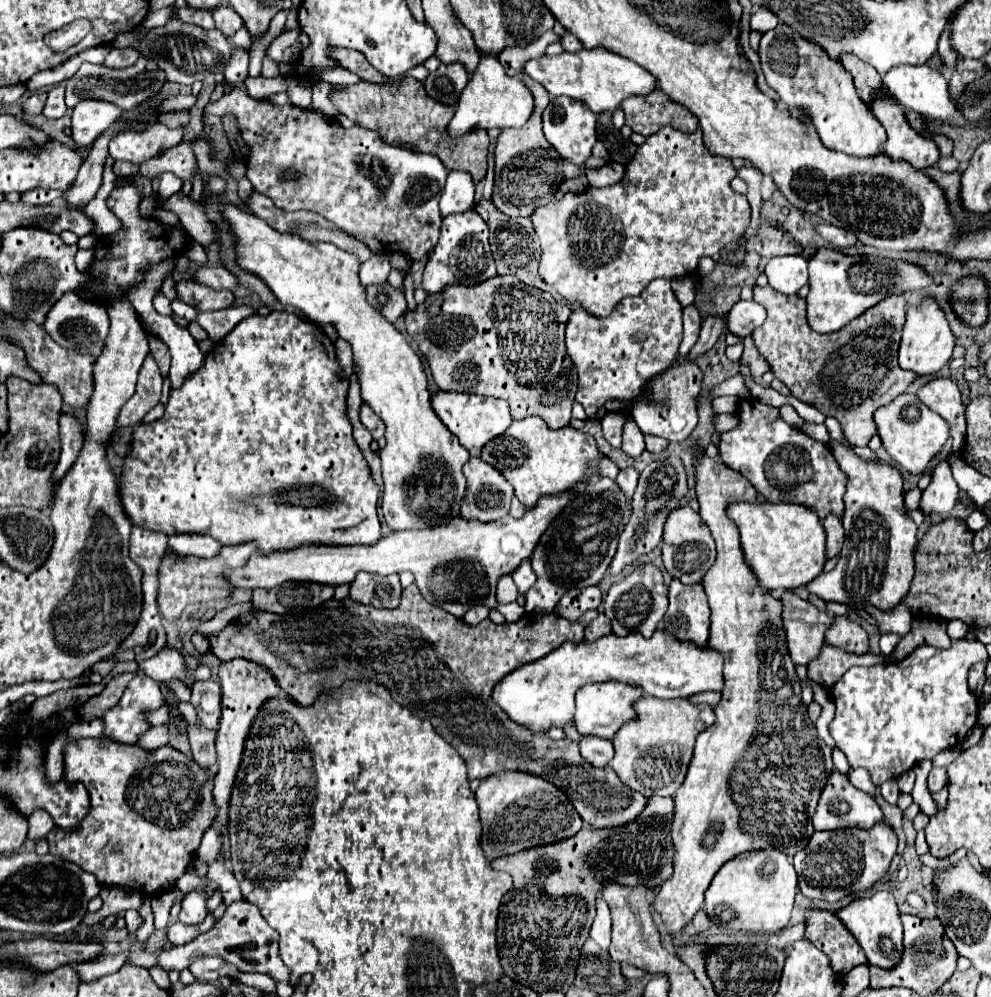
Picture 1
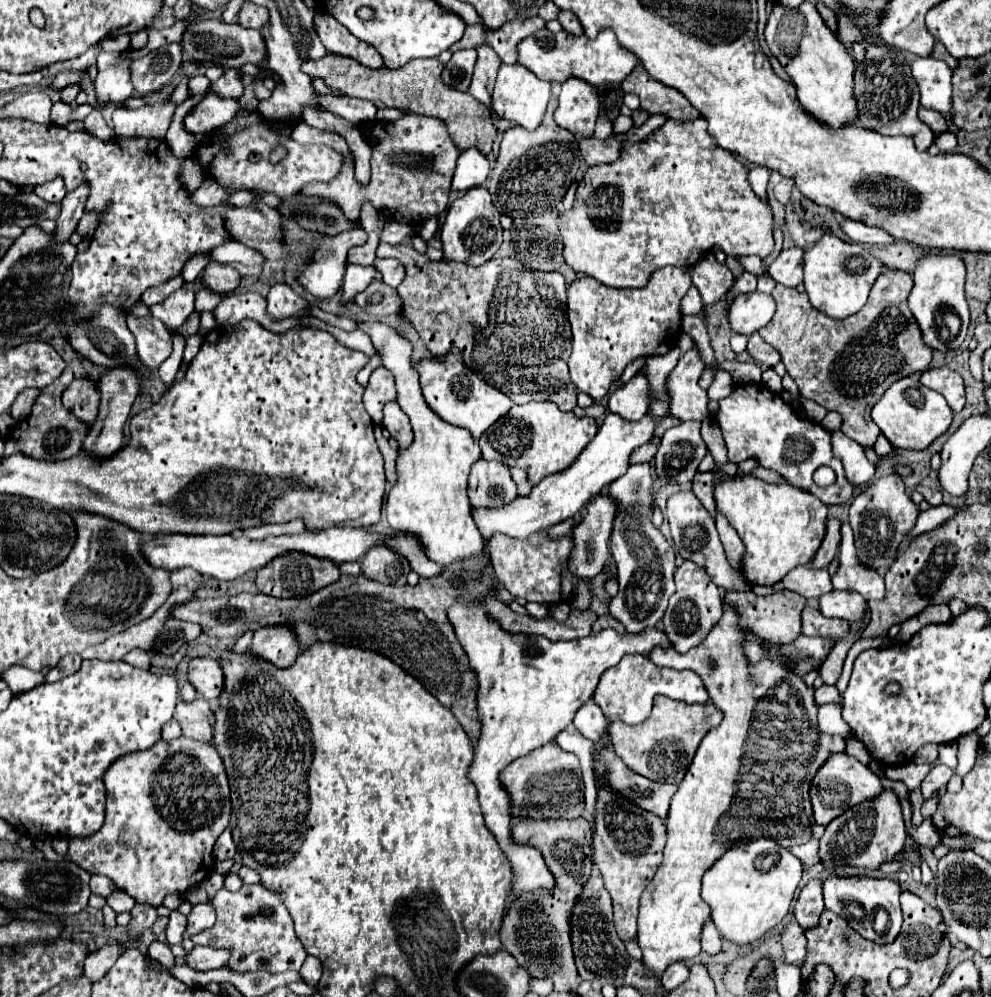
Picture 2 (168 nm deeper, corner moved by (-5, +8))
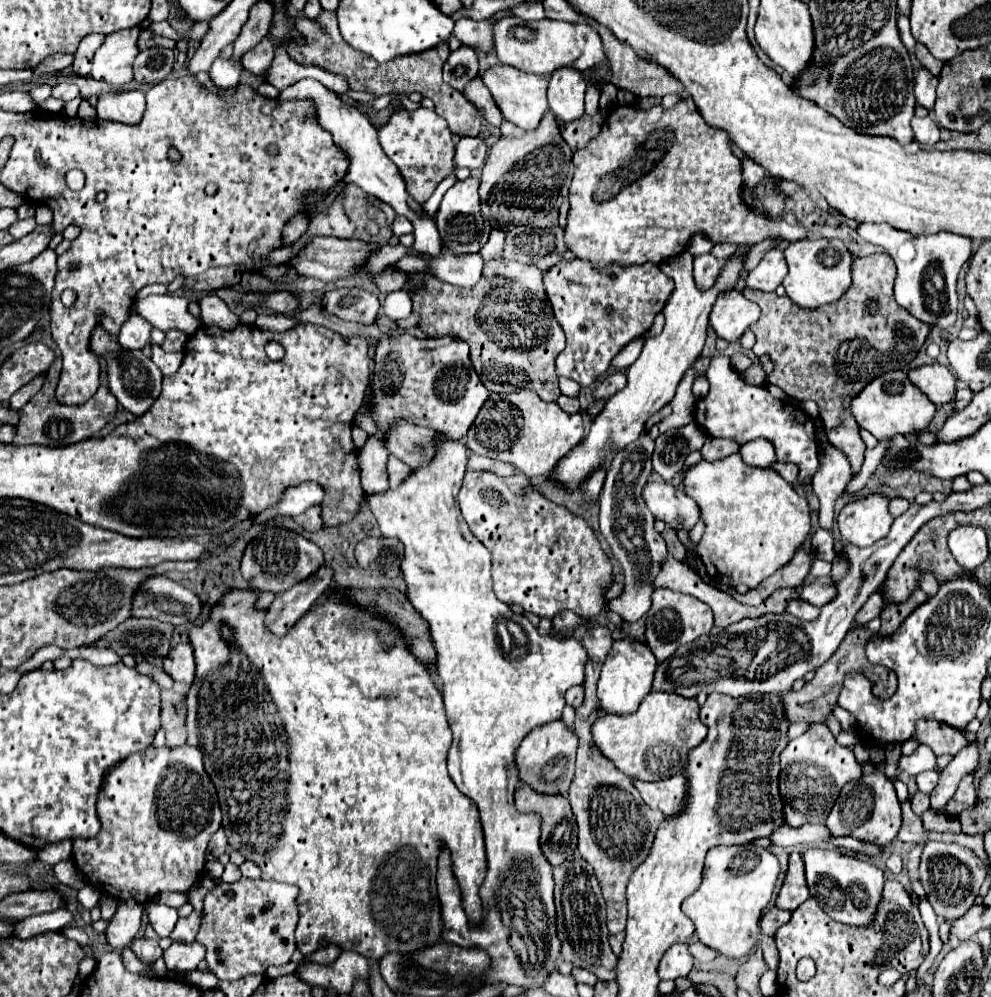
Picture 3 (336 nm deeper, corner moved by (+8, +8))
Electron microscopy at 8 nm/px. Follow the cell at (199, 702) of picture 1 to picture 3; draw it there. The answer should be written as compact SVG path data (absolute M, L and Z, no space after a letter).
M180 642L170 648L170 652L162 660L164 672L178 682L192 684L196 674L196 662L194 662L194 650L188 642Z

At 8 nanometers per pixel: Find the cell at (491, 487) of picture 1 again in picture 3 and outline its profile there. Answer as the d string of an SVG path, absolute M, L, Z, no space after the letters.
M466 472L460 490L460 510L472 534L492 552L494 592L506 604L522 606L540 618L552 620L562 610L572 610L580 616L596 616L606 610L606 590L612 584L612 564L604 554L594 528L582 518L554 504L538 490L528 490L530 480L524 474L500 478L492 472Z

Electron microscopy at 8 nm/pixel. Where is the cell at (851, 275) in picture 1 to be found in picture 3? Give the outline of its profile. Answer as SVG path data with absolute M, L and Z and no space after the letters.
M798 240L790 242L784 248L784 258L788 264L788 274L782 280L782 286L788 298L802 308L818 308L822 304L830 304L840 300L840 296L850 288L850 266L852 256L842 240Z

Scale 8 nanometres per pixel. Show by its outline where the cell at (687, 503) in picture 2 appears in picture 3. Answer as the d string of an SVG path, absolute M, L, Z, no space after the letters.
M648 482L642 490L642 500L658 520L664 520L674 530L692 528L700 518L696 502L668 482Z

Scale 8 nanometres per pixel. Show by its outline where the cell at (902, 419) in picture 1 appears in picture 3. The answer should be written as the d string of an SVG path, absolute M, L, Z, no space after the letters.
M902 370L884 372L876 380L872 380L864 390L860 390L860 394L856 394L856 398L850 400L850 410L856 422L878 440L892 438L894 434L910 434L916 430L924 430L936 414L936 406L930 402L930 398L920 392Z

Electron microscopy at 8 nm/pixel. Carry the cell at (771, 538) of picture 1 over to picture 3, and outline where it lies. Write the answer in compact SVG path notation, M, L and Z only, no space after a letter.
M740 454L722 460L700 460L682 476L682 488L700 506L704 534L698 544L690 540L690 530L678 530L680 542L696 550L710 580L756 588L780 566L790 562L810 532L810 506L806 496L788 484L772 468L748 466Z

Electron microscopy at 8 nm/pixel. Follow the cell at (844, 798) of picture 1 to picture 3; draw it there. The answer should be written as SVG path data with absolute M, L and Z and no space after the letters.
M810 724L808 730L780 754L780 794L784 798L784 820L788 826L802 826L808 822L824 822L840 788L848 780L862 776L862 768L854 752L836 742L834 734L824 724Z

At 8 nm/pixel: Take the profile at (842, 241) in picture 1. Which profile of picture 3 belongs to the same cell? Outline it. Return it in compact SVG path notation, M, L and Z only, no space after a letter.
M860 224L858 234L872 242L880 244L896 262L898 276L894 284L894 298L904 306L912 316L930 324L948 330L954 326L958 316L958 298L956 298L956 280L962 266L972 256L972 240L962 238L962 234L940 232L934 236L916 236L902 230L896 230L888 224Z

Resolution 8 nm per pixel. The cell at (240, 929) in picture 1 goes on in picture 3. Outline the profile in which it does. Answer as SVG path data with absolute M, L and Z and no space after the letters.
M240 878L234 884L220 882L206 894L202 926L196 940L210 954L210 970L222 980L238 980L246 974L264 974L268 966L290 962L294 944L294 928L298 890L292 884Z

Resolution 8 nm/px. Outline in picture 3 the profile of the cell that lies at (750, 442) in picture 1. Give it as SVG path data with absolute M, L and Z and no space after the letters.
M714 356L710 368L706 372L710 382L710 392L706 398L696 400L694 420L714 438L730 438L738 444L746 444L752 438L766 438L774 444L778 462L792 462L800 468L798 484L806 476L816 474L818 462L818 444L814 424L808 420L804 410L798 406L786 404L782 400L772 398L766 386L750 386L742 380L742 376L730 366L728 356Z

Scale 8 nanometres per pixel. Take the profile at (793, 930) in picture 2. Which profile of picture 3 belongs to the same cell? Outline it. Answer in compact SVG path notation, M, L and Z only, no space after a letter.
M772 906L772 908L768 908L768 910L762 914L760 928L762 928L764 934L774 936L776 930L778 930L782 924L786 924L788 920L790 920L790 912L786 912L786 910L778 910L776 906Z

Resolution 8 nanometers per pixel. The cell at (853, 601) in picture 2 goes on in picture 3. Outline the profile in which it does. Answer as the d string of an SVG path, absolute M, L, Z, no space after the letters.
M828 576L804 582L800 588L800 598L804 598L804 602L812 602L818 608L830 602L834 596L836 596L836 586L834 580Z

